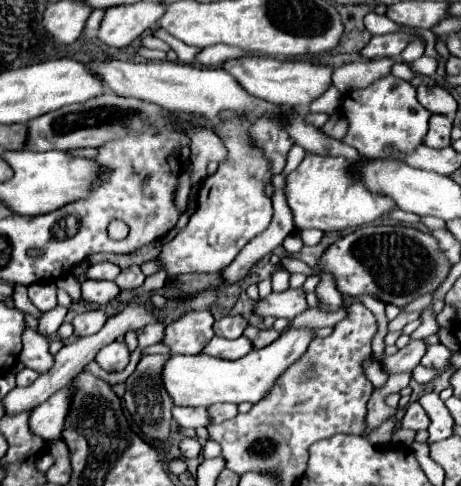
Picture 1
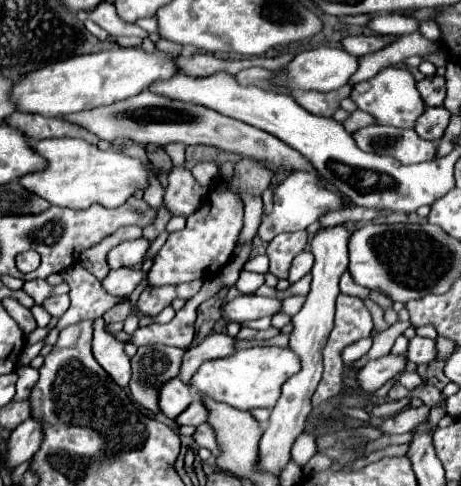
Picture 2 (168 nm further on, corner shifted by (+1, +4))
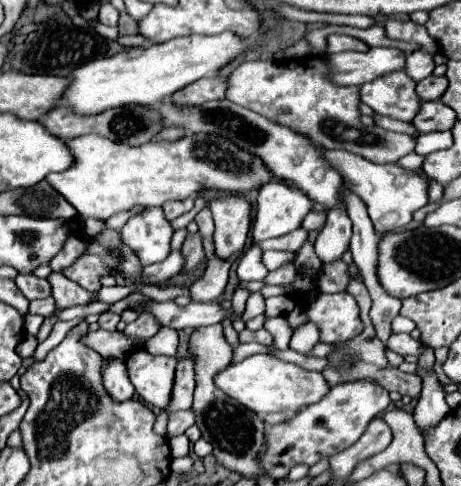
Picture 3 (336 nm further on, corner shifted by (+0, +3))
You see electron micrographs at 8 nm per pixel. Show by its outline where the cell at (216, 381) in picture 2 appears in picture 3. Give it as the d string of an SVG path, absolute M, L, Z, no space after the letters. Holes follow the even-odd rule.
M252 355L240 363L228 365L216 375L216 385L258 415L300 411L302 407L318 402L330 389L321 373L313 371L312 375L312 371L306 371L294 363L286 363L270 355Z

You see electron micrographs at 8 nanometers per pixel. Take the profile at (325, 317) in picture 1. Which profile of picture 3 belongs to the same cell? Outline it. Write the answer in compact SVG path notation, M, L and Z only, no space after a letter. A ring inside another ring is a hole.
M255 342L246 343L246 344L238 343L233 348L232 362L242 361L248 356L258 354L258 353L270 353L270 351L273 351L273 350L274 350L274 347L272 345L266 347Z

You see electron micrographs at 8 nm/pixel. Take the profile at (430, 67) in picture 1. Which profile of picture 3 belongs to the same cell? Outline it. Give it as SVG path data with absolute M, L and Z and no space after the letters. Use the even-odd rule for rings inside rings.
M414 51L406 57L406 73L414 79L414 81L420 81L428 75L432 75L434 71L434 55L432 53L424 53L424 51Z

